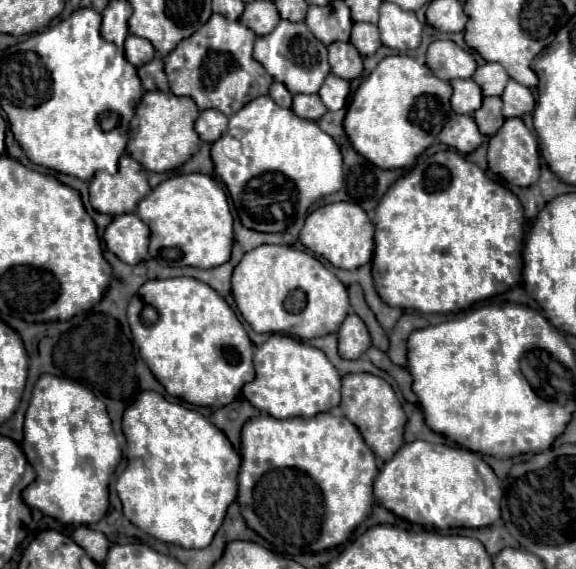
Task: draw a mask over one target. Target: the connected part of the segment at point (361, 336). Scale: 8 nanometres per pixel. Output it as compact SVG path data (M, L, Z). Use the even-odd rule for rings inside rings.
M351 312L343 320L337 336L339 336L339 354L341 358L347 358L347 360L355 360L363 356L365 350L371 346L367 326L355 312Z

